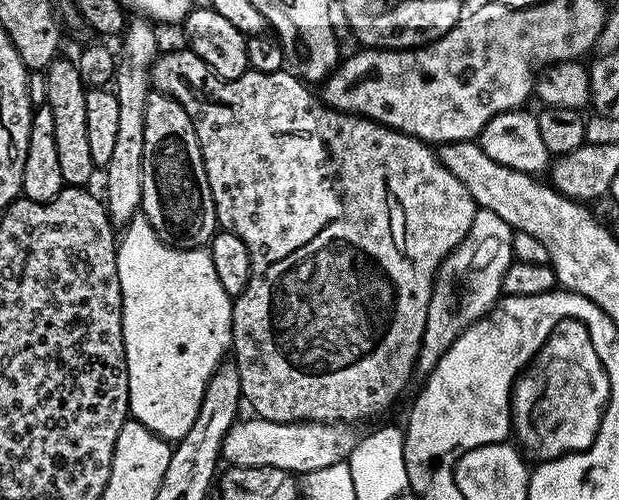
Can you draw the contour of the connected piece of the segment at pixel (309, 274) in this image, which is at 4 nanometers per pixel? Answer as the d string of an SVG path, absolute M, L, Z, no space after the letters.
M182 48L182 50L169 50L166 54L165 51L158 53L153 60L153 65L149 67L149 80L152 89L156 93L171 96L176 102L183 104L183 112L187 112L187 116L191 116L191 124L197 133L199 148L203 156L203 168L207 172L207 184L211 188L211 196L215 204L218 227L227 232L235 232L235 236L239 236L239 240L243 240L243 244L247 244L247 252L251 256L251 276L247 280L247 288L243 288L240 296L233 299L233 340L231 350L232 353L237 353L235 361L241 377L241 396L247 406L253 409L252 413L256 417L277 422L347 422L358 424L357 422L365 422L368 418L383 413L388 406L395 405L397 397L408 388L409 381L415 378L417 357L421 351L421 341L423 340L423 328L427 324L427 304L431 300L431 292L433 291L433 277L436 276L437 269L441 267L441 262L462 242L471 228L475 203L467 192L467 188L463 188L463 184L459 184L457 177L441 163L440 157L434 151L433 154L429 151L432 149L422 142L420 138L412 138L409 134L392 130L389 126L373 122L369 118L361 118L357 114L345 114L342 110L330 110L314 91L314 95L309 91L312 89L306 83L302 82L296 74L288 69L282 68L279 72L271 72L270 74L248 69L243 76L238 78L221 78L197 53L191 49Z

